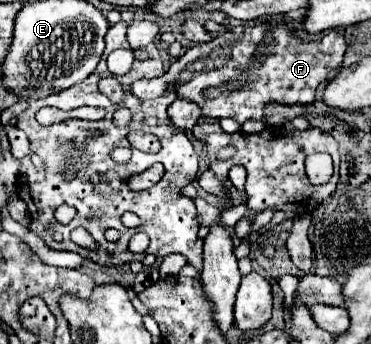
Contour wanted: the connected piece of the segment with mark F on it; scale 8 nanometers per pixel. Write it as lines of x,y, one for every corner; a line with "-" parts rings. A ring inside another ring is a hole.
259,22
253,26
235,26
233,30
223,32
211,42
195,44
193,48
189,48
181,58
177,58
177,62
169,66
169,70
161,78
137,80
131,86
131,92
137,94
137,98
146,100
161,96
161,92
173,90
179,98
195,102
203,110
205,118
213,118
213,120
233,118
239,124
243,124
245,120
263,120
263,110
269,100
277,100
281,104
311,104
317,86
327,82
333,70
341,68
345,48
347,44
343,36
335,30
323,36
323,40
305,42
297,38
291,30
287,30
283,24
273,26
269,22

